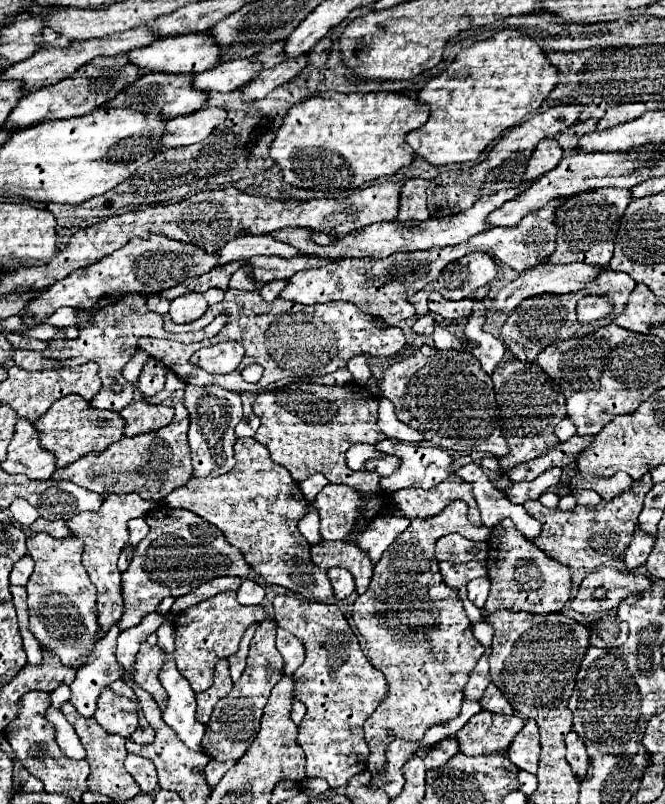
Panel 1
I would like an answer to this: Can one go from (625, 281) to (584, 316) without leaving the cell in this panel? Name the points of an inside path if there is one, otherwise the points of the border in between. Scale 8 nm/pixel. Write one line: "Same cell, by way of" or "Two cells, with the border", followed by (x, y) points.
Two cells, with the border (587, 295), (606, 296), (606, 298), (609, 299), (609, 302), (612, 305), (612, 313), (609, 313), (609, 315), (607, 315), (605, 318)

